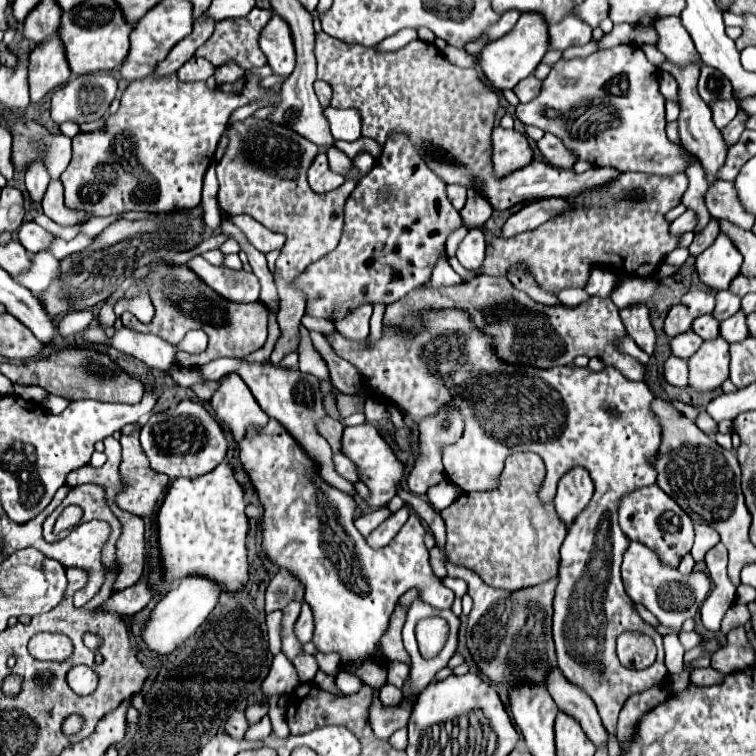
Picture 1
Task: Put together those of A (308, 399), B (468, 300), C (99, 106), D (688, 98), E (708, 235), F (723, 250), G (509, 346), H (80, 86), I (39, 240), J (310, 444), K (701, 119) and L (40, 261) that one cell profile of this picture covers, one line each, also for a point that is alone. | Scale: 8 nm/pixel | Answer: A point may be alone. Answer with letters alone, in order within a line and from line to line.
A J
B G
C H
D K
E
F
I
L

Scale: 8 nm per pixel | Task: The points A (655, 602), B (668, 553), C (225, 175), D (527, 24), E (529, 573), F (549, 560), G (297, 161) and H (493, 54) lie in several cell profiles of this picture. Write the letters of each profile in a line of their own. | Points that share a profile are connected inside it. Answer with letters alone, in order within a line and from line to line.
A
B
C G
D H
E F

